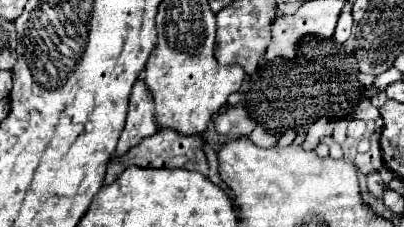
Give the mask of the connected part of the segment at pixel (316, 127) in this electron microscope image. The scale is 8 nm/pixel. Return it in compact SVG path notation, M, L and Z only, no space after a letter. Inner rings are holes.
M319 118L311 125L307 132L307 142L303 144L305 148L315 148L319 144L321 136L331 136L333 134L335 120L333 118Z

